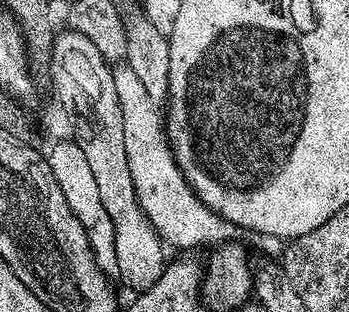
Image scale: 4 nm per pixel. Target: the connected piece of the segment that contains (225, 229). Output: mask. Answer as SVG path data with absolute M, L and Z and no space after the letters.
M129 68L114 71L117 84L117 100L121 104L121 120L125 124L125 156L129 156L129 172L133 172L133 184L139 207L153 224L168 247L176 246L179 252L191 252L194 246L215 248L232 241L237 227L214 214L193 192L185 180L181 168L167 141L165 114L160 103L149 96L145 84Z

